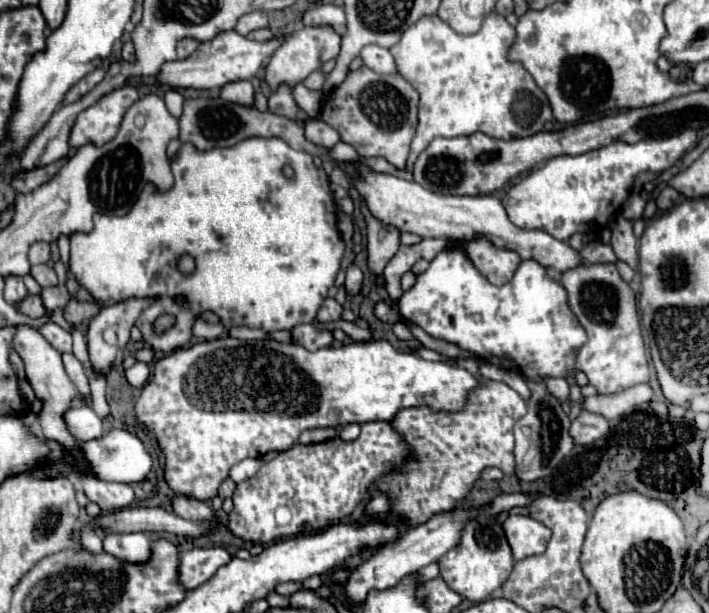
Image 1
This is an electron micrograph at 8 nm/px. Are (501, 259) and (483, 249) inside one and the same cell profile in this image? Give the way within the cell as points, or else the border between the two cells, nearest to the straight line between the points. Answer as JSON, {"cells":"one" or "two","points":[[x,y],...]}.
{"cells":"one","points":[[492,255]]}

